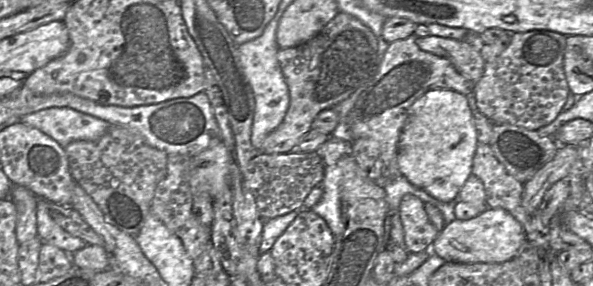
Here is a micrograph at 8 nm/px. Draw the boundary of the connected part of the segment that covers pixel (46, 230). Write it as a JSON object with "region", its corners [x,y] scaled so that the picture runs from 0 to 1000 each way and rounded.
{"region":[[[66,692],[62,713],[64,829],[71,846],[91,857],[115,888],[123,888],[143,864],[143,843],[120,822],[88,766],[81,745],[79,706],[86,703]]]}

